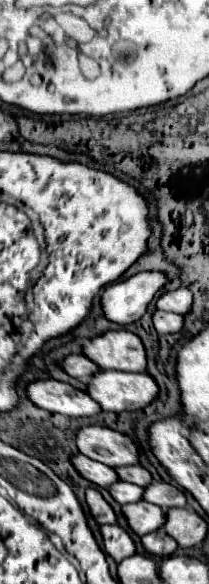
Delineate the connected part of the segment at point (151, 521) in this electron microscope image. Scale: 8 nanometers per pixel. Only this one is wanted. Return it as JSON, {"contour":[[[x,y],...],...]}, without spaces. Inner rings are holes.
{"contour":[[[140,500],[140,502],[134,502],[134,504],[126,504],[126,506],[122,506],[122,512],[128,518],[130,528],[138,536],[150,534],[150,532],[162,528],[164,522],[166,522],[166,508],[154,506],[150,502],[146,502],[146,500]]]}

